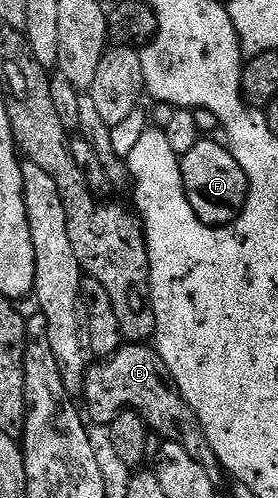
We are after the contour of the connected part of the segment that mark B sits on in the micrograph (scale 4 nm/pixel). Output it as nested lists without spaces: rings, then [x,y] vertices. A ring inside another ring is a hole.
[[[125,343],[112,357],[90,364],[89,372],[85,375],[83,400],[84,412],[92,424],[94,421],[101,427],[108,427],[123,410],[138,413],[150,430],[156,436],[157,433],[161,436],[162,442],[170,441],[183,447],[187,455],[191,455],[191,459],[195,459],[195,463],[207,471],[209,477],[217,479],[219,475],[222,476],[221,464],[207,443],[199,415],[195,415],[187,399],[183,399],[171,371],[167,371],[167,363],[163,363],[156,348],[145,343]]]

